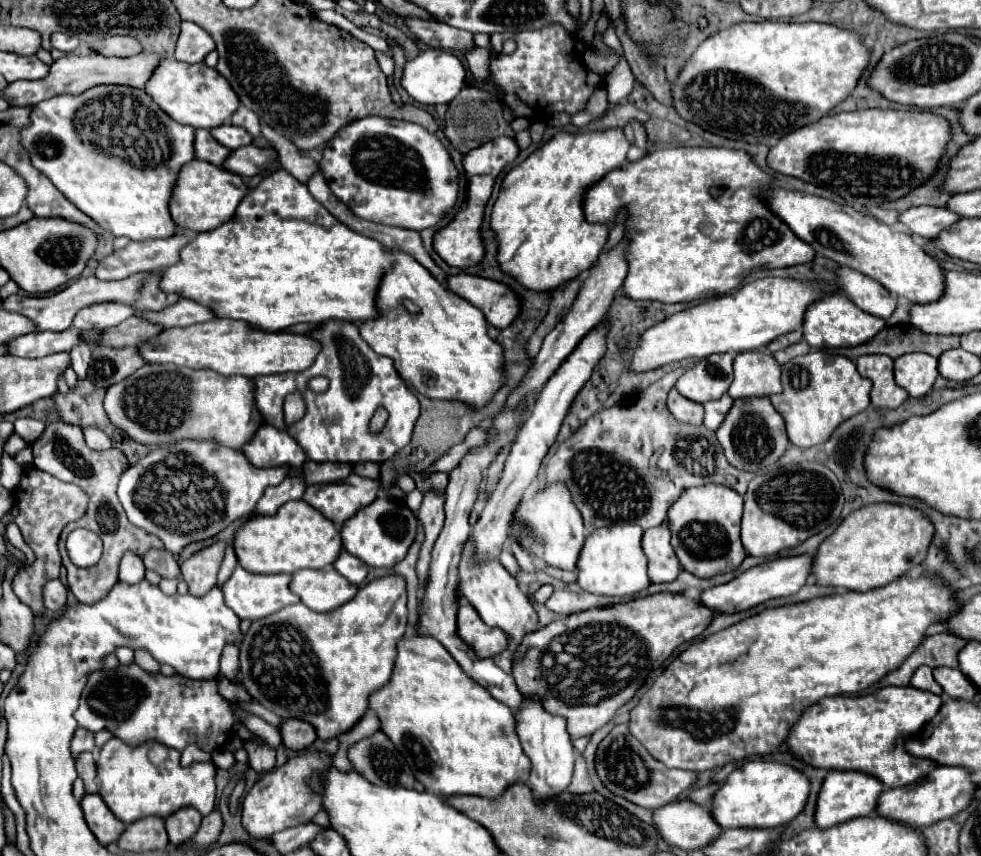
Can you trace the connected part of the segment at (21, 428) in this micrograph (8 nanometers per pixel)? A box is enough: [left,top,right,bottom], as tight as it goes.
[14,418,46,444]

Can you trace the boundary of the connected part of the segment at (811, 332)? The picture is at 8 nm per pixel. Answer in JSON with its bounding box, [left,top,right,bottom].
[804,292,886,350]

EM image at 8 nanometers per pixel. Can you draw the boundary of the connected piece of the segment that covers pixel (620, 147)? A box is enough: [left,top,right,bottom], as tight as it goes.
[490,128,630,290]

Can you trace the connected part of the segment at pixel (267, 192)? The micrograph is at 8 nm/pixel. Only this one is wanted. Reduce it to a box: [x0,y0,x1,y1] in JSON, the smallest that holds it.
[160,170,394,332]

